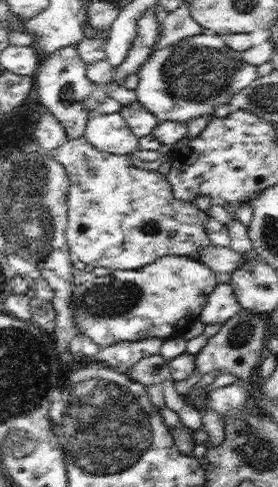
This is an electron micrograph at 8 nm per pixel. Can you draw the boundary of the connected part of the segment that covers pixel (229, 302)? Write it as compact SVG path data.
M218 284L216 290L208 296L208 302L204 310L200 312L200 322L204 326L208 324L224 324L228 318L236 316L242 310L242 306L236 300L236 294L232 294L230 284Z

